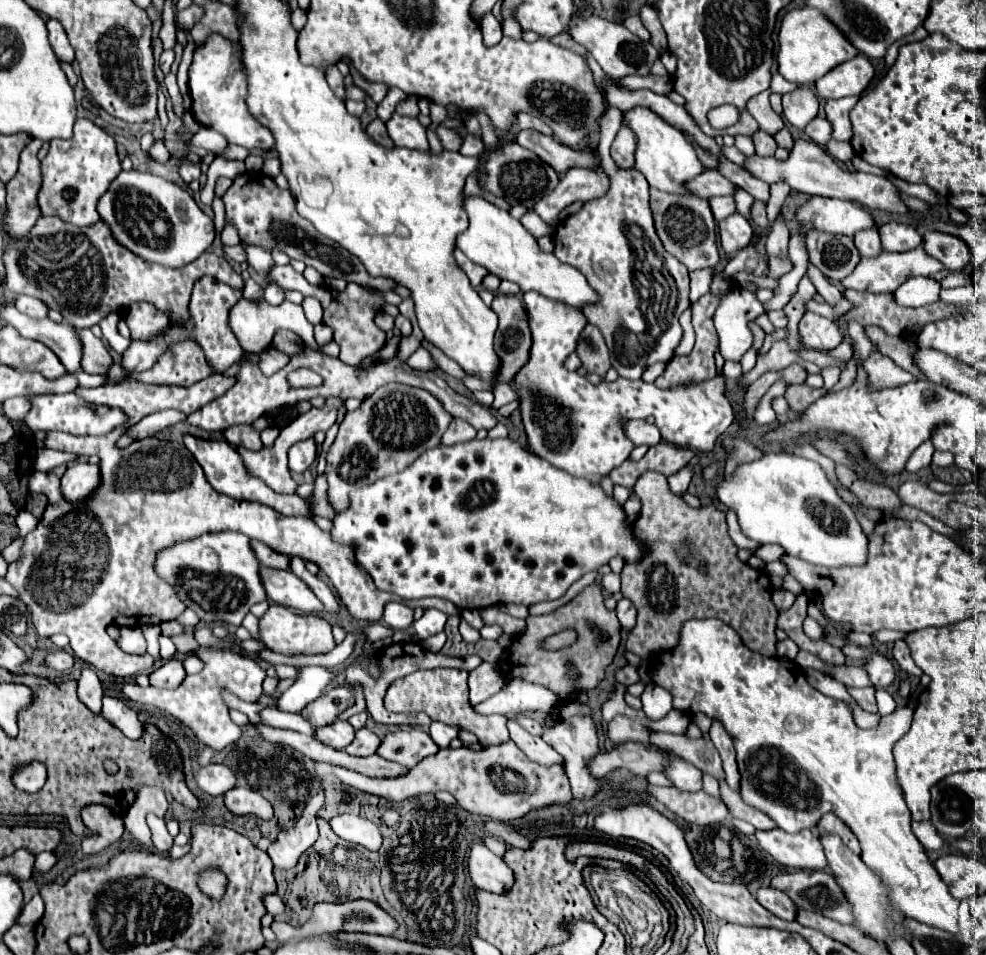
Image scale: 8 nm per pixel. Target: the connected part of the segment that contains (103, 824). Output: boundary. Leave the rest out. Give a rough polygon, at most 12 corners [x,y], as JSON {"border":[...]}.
{"border":[[104,804],[82,808],[82,822],[108,844],[120,840],[124,822]]}

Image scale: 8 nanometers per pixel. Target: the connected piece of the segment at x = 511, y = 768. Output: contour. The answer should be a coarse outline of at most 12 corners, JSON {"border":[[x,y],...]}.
{"border":[[512,740],[444,748],[396,778],[334,774],[388,802],[444,790],[510,822],[572,798],[562,766]]}

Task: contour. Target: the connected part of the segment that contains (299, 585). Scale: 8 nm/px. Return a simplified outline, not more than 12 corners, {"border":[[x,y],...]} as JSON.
{"border":[[262,566],[266,596],[302,614],[324,610],[288,570]]}

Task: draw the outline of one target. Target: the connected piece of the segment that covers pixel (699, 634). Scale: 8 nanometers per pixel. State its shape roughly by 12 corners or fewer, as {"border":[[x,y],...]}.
{"border":[[688,620],[654,662],[734,738],[742,800],[796,834],[828,812],[908,918],[960,932],[910,830],[894,744],[790,660]]}

